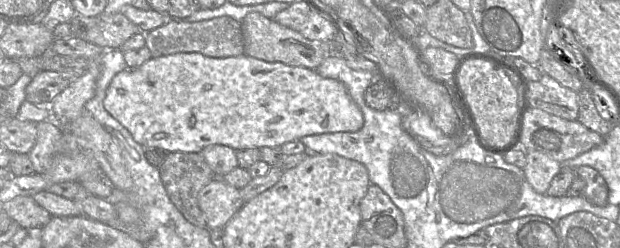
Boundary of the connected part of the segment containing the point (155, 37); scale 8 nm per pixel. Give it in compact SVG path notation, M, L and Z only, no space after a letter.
M219 16L198 22L171 19L166 24L145 33L145 41L145 46L150 50L152 57L176 53L200 53L213 58L244 55L241 23L229 16Z

